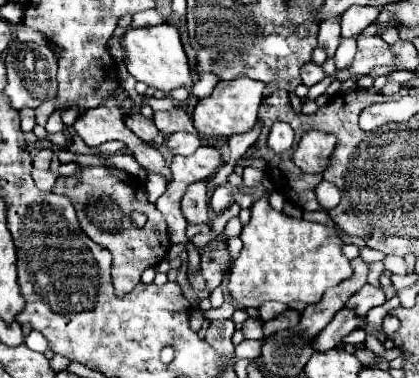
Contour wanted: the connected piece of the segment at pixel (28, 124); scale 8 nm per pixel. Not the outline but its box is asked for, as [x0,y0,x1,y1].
[19,108,37,132]

